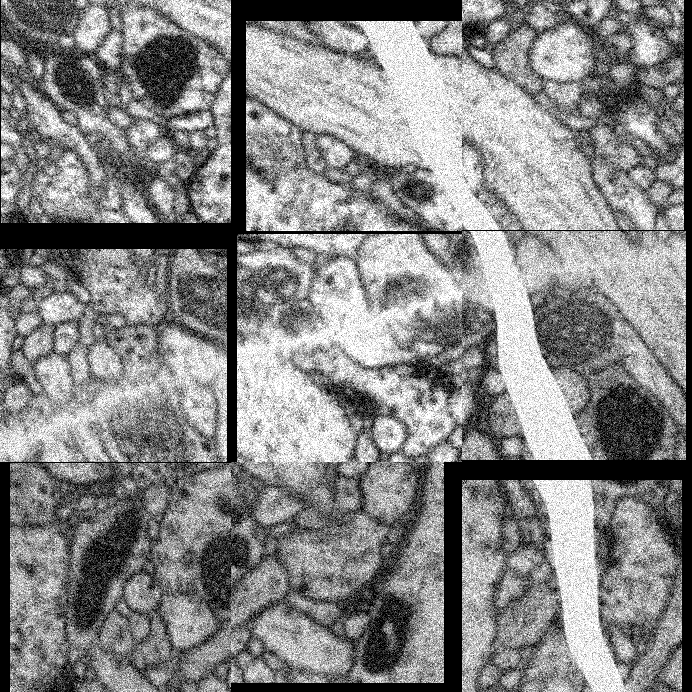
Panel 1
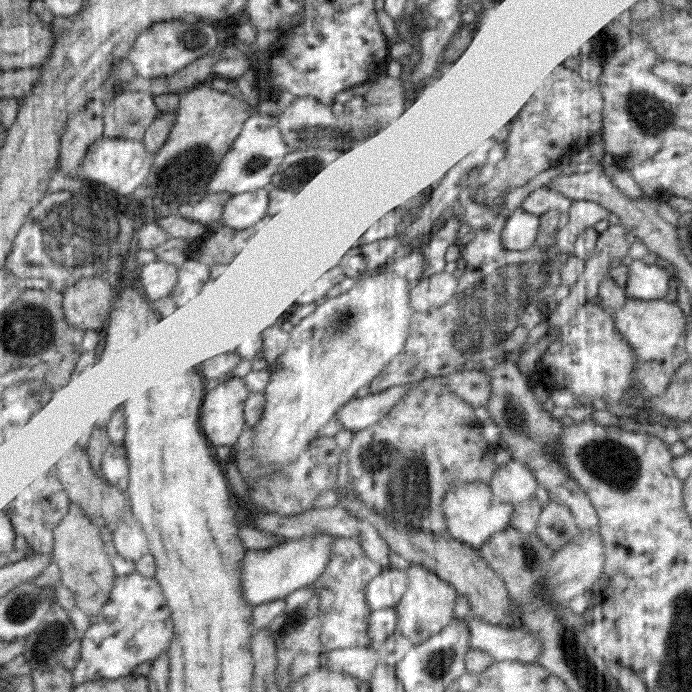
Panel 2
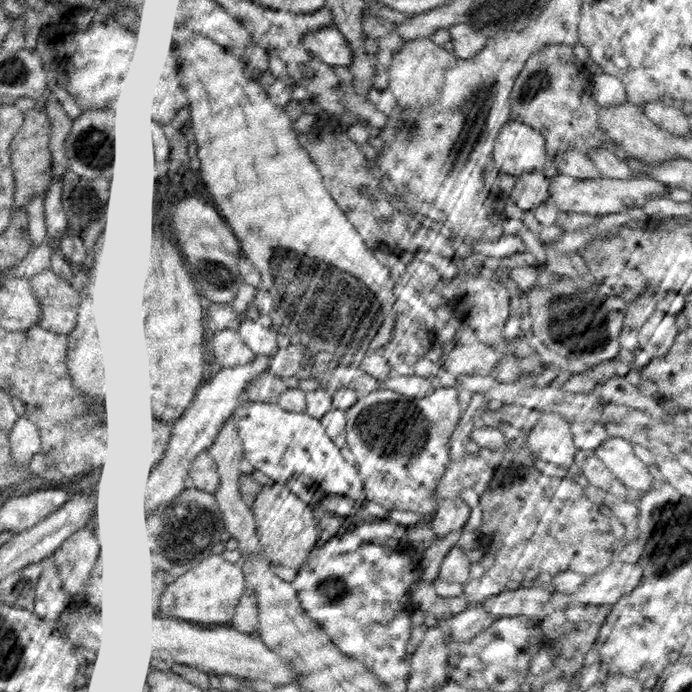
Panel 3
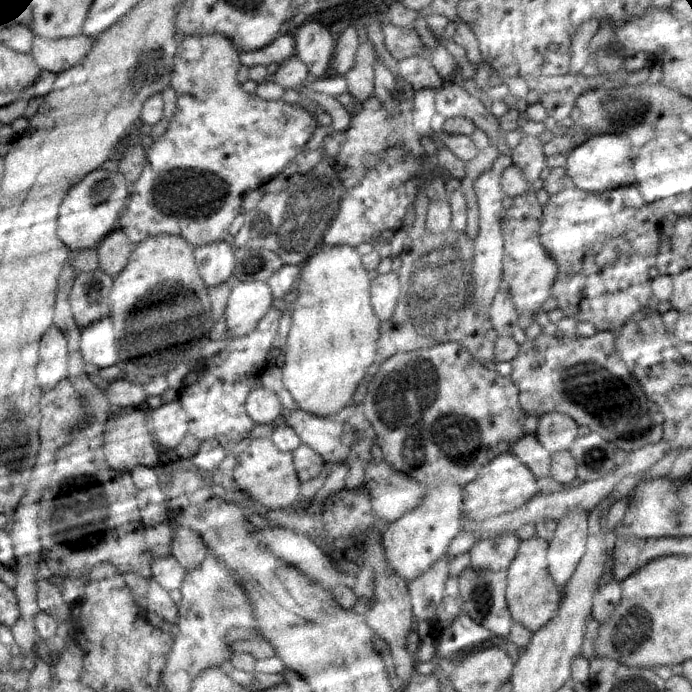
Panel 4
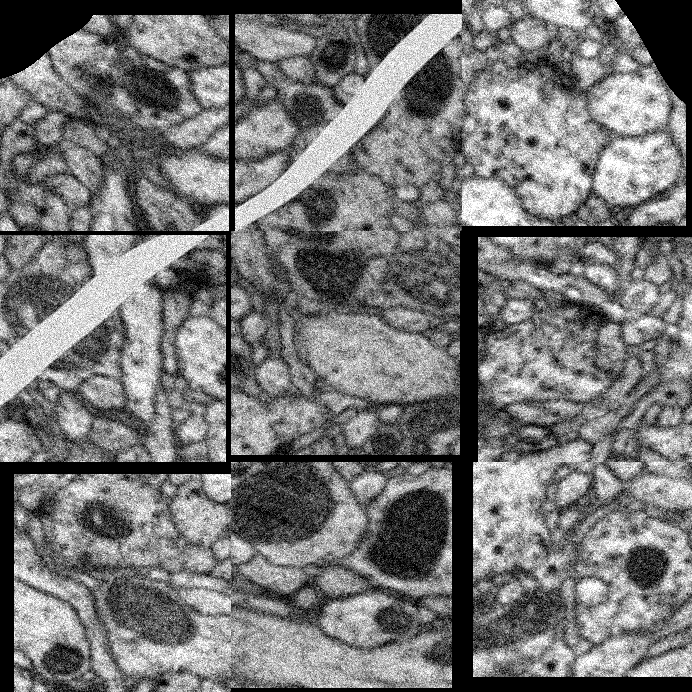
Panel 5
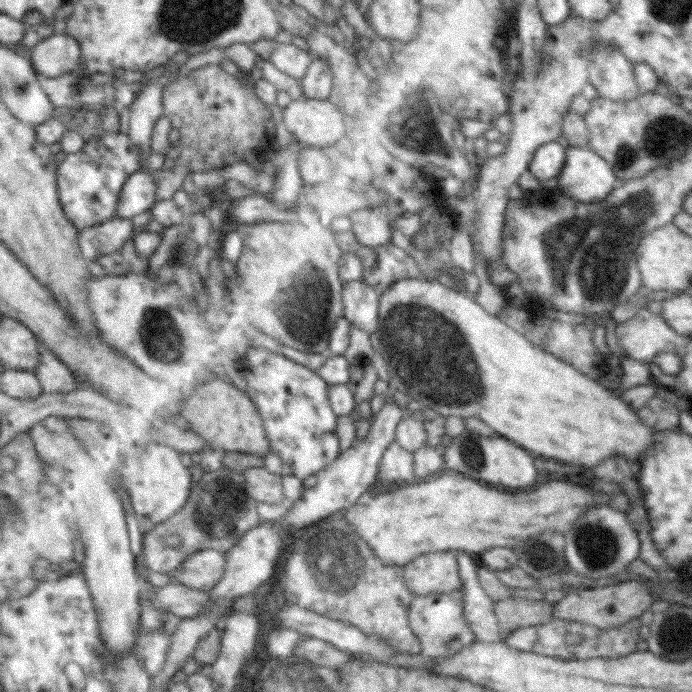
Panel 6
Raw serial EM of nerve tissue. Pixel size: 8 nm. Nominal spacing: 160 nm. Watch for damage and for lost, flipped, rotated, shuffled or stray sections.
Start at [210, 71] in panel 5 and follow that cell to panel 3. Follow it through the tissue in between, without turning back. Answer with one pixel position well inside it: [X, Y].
[328, 45]

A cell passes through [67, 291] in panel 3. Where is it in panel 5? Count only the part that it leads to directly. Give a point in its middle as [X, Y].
[204, 522]

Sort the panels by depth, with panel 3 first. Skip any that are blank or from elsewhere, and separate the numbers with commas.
3, 6, 2, 1, 4, 5

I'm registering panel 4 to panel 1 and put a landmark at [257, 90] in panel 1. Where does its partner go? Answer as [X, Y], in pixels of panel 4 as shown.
[188, 26]

